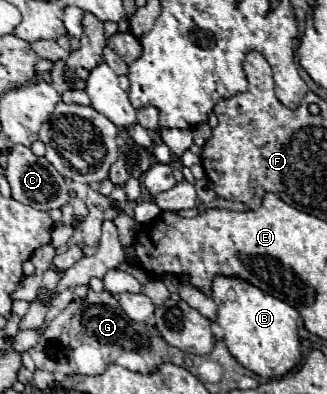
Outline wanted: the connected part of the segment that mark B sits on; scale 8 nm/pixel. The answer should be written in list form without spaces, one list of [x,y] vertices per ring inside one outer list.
[[[214,276],[212,298],[218,306],[216,322],[224,330],[224,342],[244,368],[260,378],[280,378],[300,364],[300,314],[296,308],[236,276]]]

